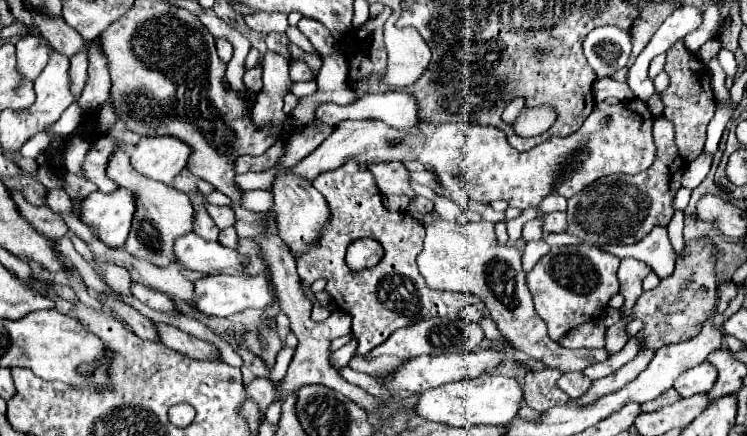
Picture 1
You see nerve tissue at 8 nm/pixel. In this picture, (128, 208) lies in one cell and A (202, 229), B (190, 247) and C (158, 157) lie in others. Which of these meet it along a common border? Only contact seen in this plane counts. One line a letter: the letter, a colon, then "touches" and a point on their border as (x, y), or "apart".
A: apart
B: apart
C: apart

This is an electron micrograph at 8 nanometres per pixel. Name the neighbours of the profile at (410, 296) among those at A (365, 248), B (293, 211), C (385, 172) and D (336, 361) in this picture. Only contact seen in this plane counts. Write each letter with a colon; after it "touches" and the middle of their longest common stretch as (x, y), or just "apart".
A: touches (359, 239)
B: touches (326, 224)
C: touches (374, 180)
D: touches (356, 344)

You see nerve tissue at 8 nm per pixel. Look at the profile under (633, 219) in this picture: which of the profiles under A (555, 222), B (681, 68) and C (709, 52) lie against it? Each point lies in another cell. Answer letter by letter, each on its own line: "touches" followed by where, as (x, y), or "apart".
A: touches (566, 221)
B: touches (675, 138)
C: apart

